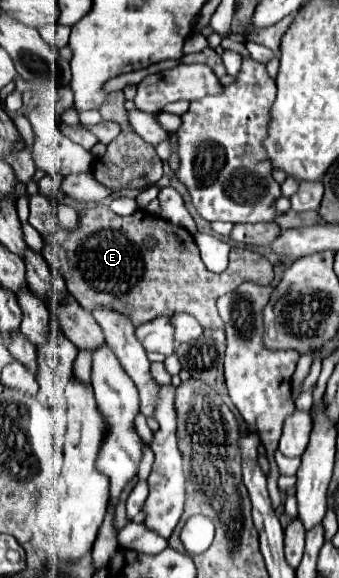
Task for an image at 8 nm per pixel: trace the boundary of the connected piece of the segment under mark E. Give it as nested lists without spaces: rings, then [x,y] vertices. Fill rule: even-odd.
[[[87,209],[81,213],[79,227],[71,233],[57,227],[57,243],[43,247],[55,275],[63,275],[67,291],[85,307],[113,307],[123,315],[129,315],[133,325],[147,323],[157,315],[191,313],[199,323],[207,327],[221,327],[217,315],[217,299],[225,291],[237,289],[243,281],[255,281],[269,285],[273,281],[273,267],[227,267],[223,273],[205,269],[193,235],[165,219],[151,217],[151,213],[139,209],[129,217],[115,215],[111,209]],[[151,235],[157,239],[155,249],[145,249],[143,239]]]

